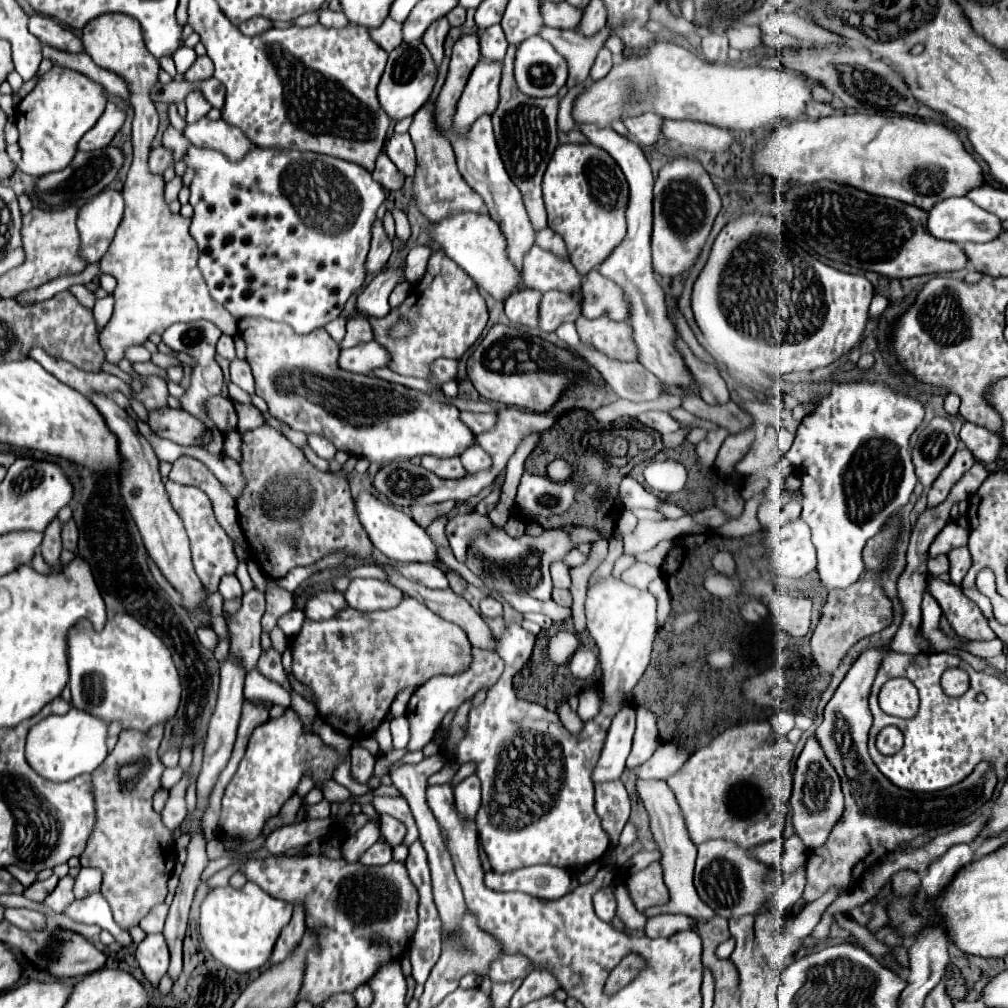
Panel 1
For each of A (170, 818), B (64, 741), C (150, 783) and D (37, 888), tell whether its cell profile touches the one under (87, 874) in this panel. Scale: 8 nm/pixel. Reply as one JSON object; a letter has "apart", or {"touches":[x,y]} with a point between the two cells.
{"A":"apart","B":"apart","C":{"touches":[98,869]},"D":"apart"}

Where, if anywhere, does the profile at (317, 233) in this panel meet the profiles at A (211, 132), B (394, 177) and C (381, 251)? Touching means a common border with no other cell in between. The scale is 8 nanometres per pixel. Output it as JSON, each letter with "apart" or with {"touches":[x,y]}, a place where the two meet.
{"A":{"touches":[222,153]},"B":{"touches":[378,183]},"C":{"touches":[369,246]}}

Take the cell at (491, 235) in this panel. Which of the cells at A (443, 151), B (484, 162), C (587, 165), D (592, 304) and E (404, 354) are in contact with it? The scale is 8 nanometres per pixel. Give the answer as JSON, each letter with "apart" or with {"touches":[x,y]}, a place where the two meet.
{"A":{"touches":[459,213]},"B":{"touches":[506,242]},"C":"apart","D":"apart","E":{"touches":[462,269]}}

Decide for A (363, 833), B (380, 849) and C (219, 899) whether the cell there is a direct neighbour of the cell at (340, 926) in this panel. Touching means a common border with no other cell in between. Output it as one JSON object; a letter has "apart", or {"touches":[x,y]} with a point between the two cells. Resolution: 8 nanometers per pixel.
{"A":{"touches":[349,861]},"B":{"touches":[374,865]},"C":{"touches":[270,895]}}

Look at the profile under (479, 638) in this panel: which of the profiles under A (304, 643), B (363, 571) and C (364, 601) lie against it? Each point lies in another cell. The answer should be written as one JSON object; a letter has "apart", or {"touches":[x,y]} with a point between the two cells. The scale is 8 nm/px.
{"A":{"touches":[441,617]},"B":{"touches":[385,572]},"C":{"touches":[396,586]}}

